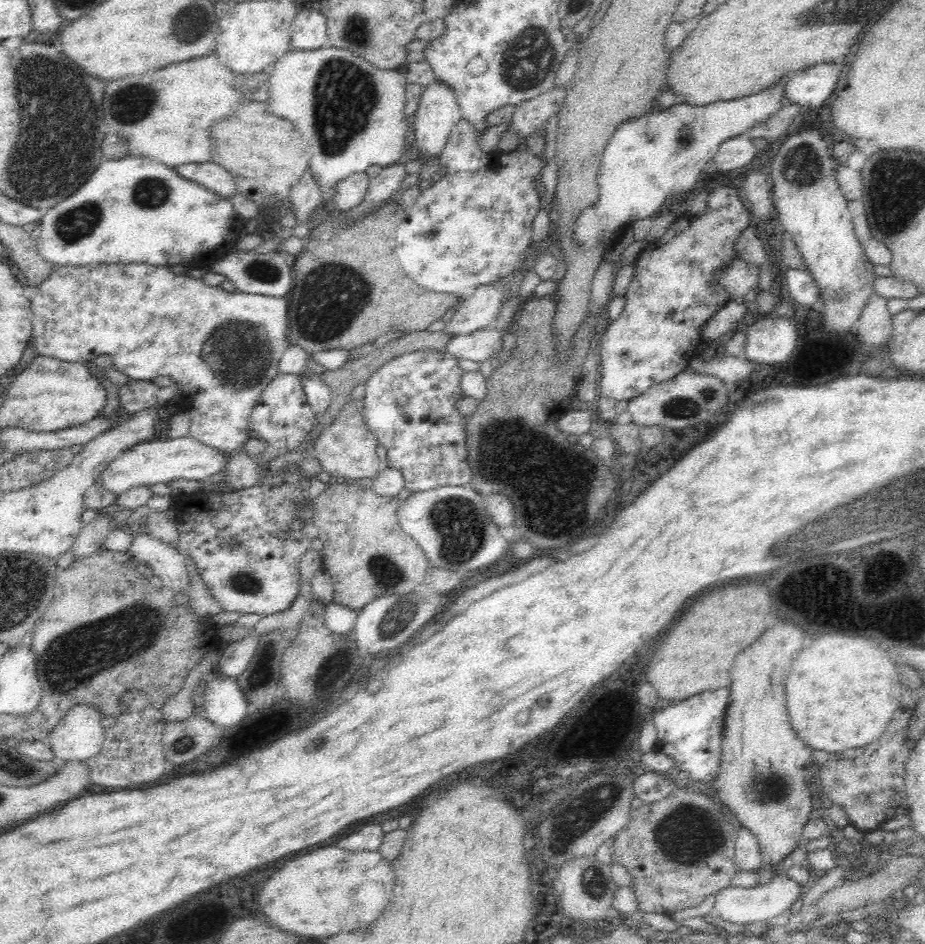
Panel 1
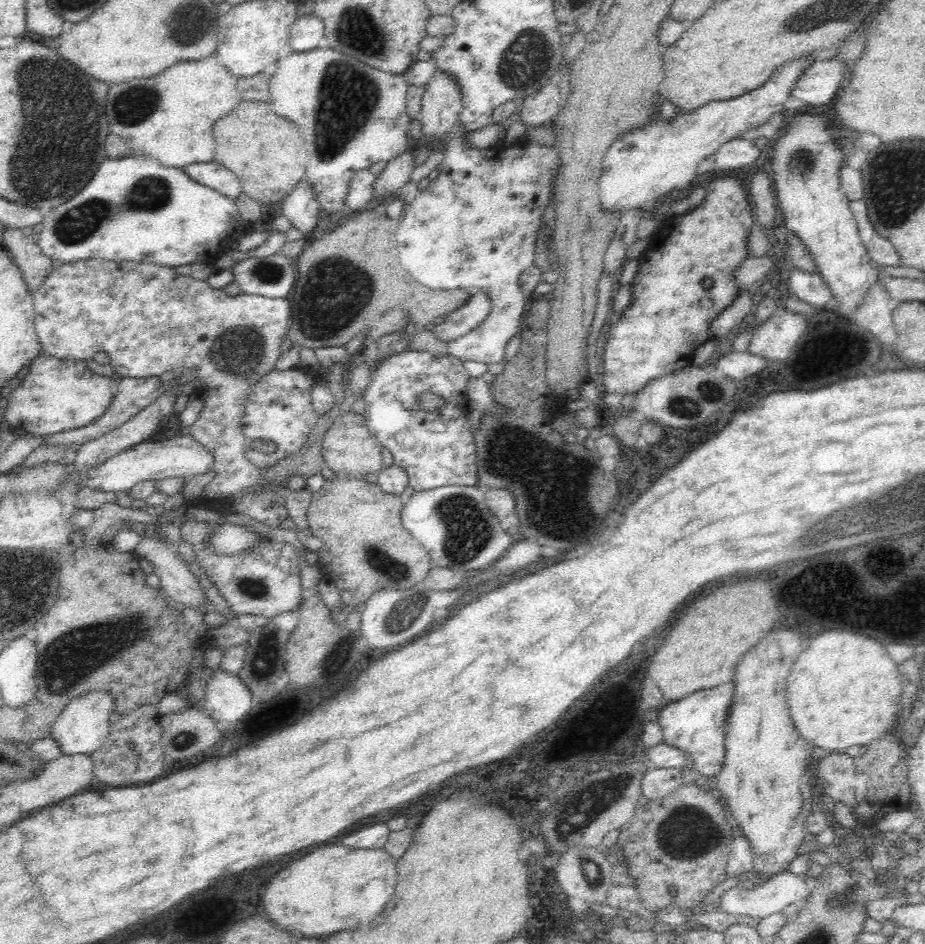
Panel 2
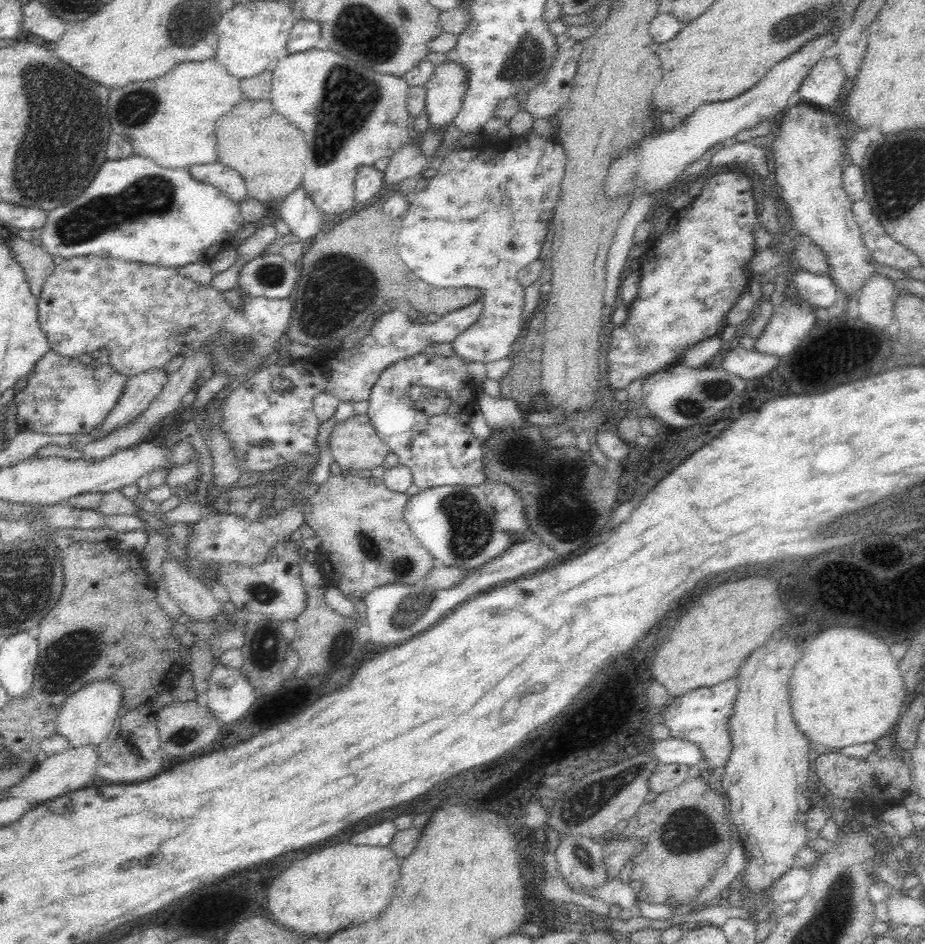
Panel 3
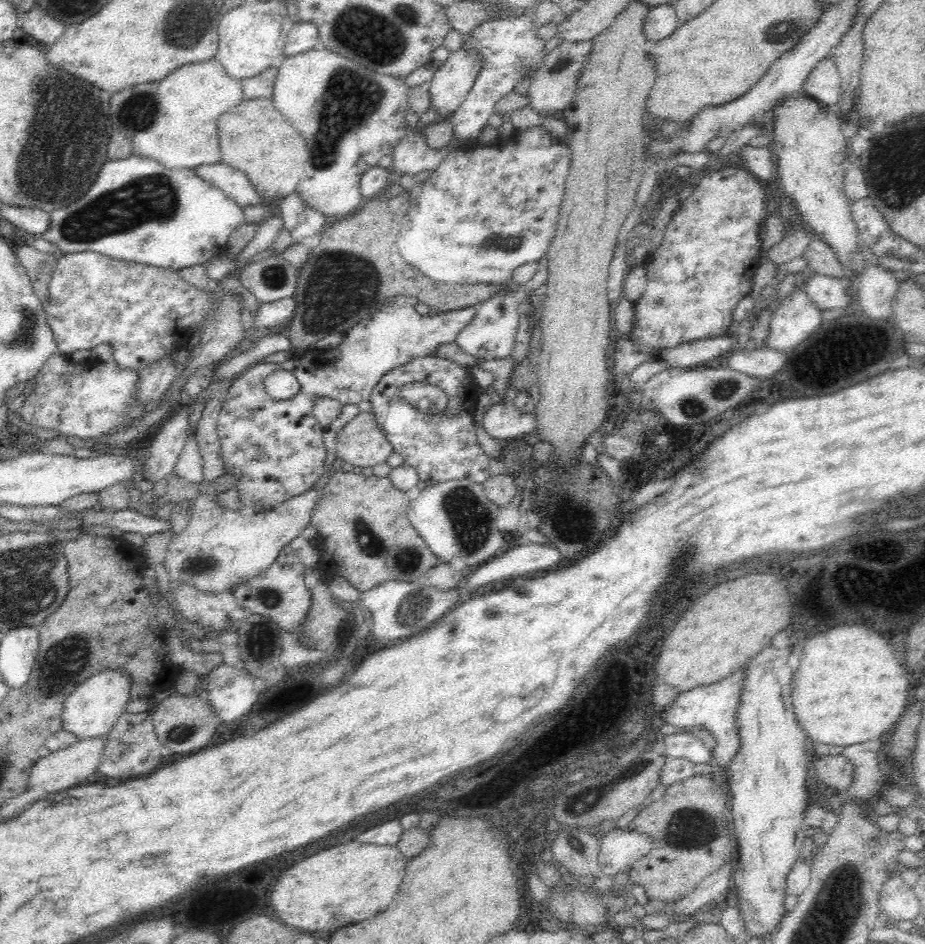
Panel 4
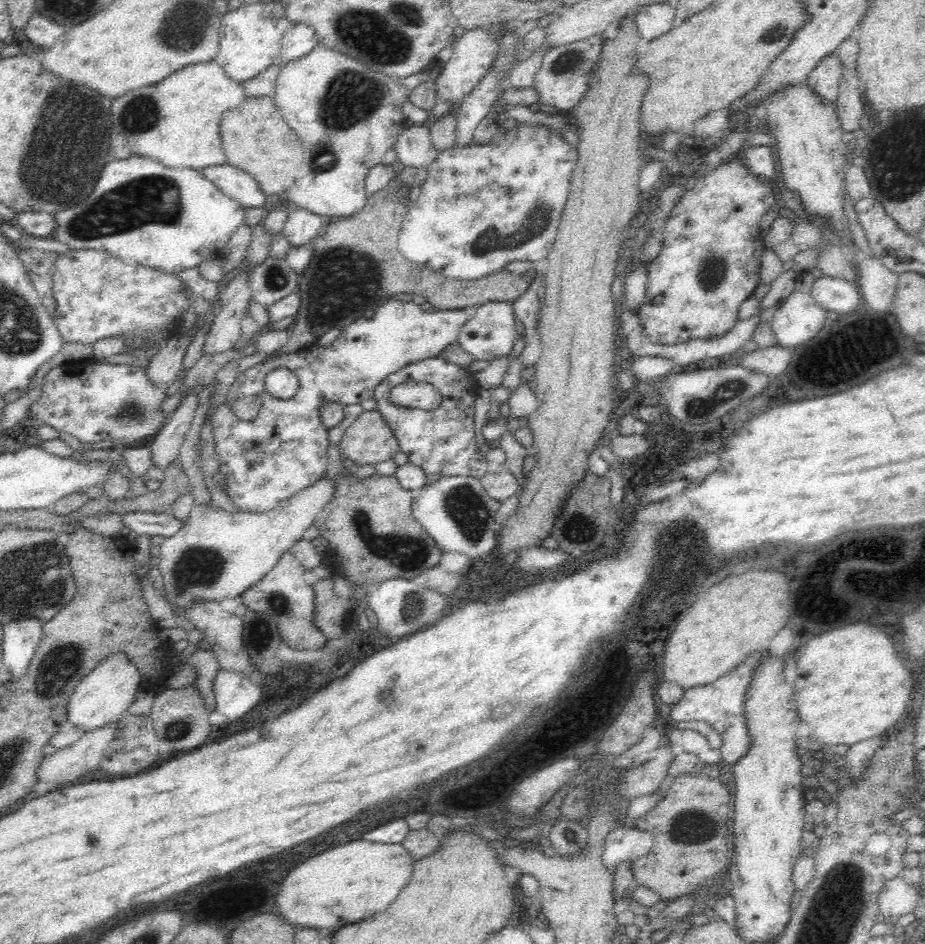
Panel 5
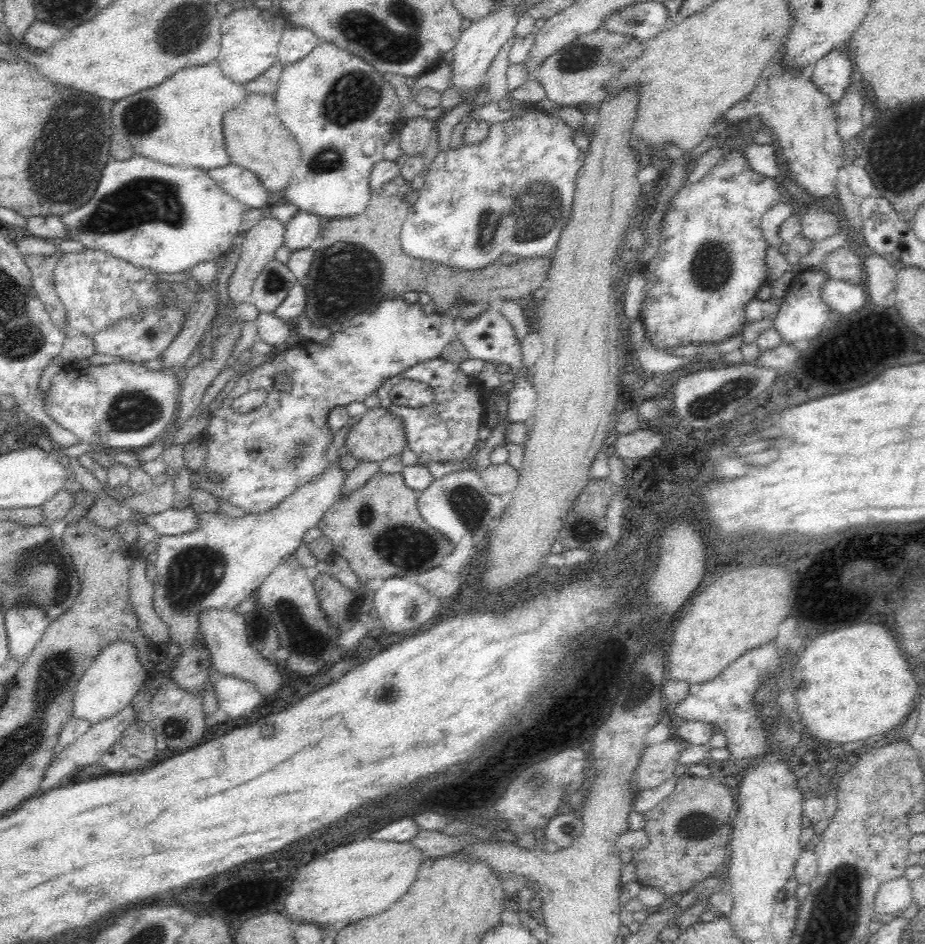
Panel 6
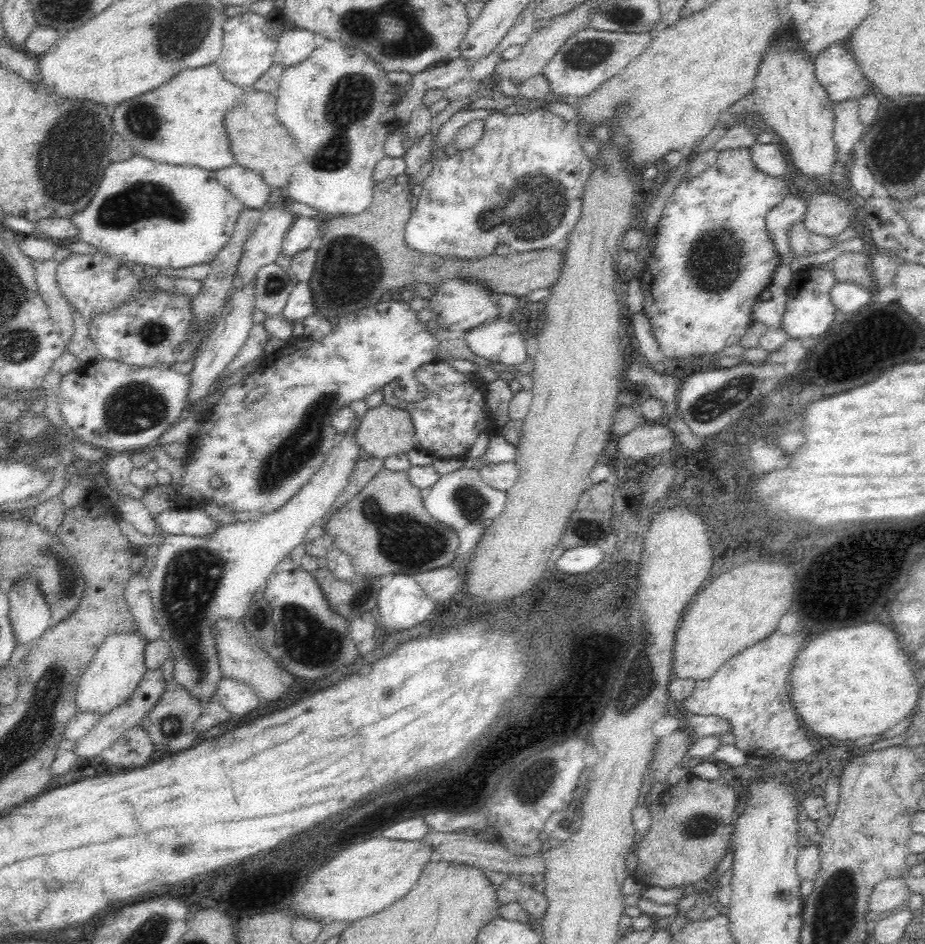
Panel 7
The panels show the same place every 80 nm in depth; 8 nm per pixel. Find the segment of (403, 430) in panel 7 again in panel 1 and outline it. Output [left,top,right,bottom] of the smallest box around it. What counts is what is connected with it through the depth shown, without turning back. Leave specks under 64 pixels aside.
[309,400,383,482]

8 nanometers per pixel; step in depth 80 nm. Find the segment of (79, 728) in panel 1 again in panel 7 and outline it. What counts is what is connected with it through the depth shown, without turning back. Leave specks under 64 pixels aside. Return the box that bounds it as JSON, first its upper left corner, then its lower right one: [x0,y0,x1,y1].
[75,631,148,716]

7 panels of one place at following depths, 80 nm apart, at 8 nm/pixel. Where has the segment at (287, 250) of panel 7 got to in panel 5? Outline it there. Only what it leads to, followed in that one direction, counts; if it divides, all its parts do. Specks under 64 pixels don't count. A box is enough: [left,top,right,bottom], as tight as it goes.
[281,202,325,246]

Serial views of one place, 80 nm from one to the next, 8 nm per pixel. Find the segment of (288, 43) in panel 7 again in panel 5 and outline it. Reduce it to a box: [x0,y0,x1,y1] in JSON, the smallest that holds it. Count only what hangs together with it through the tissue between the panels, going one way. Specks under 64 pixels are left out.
[279,23,320,63]

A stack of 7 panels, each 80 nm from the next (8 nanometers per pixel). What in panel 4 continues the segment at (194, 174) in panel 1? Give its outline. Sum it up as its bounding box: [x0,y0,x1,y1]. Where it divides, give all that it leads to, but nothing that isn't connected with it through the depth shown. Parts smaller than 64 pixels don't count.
[192,164,261,206]

